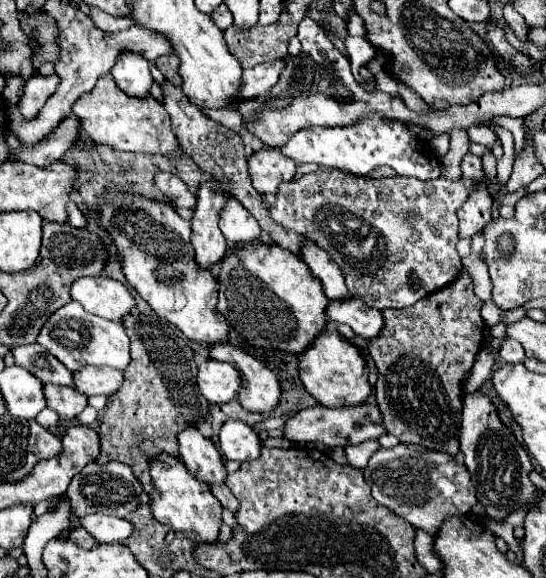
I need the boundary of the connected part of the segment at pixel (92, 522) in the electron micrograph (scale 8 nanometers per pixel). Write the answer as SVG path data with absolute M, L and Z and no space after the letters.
M103 513L87 515L79 521L81 527L87 529L87 533L91 533L91 537L95 537L99 543L123 543L133 533L133 525L127 519L107 517Z

